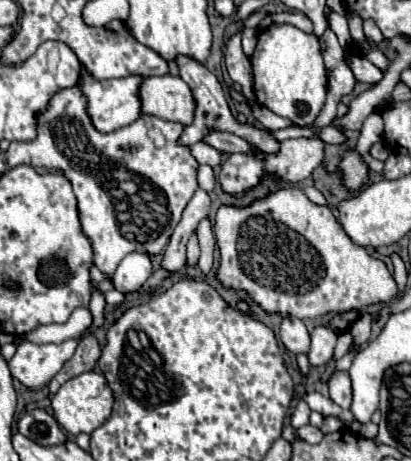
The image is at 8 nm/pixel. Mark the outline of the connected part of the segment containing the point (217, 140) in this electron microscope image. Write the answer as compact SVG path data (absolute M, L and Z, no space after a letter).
M212 132L204 138L206 144L218 148L220 152L224 154L234 154L234 152L240 152L240 154L260 154L260 150L252 148L244 138L238 138L234 134L228 134L228 132Z

